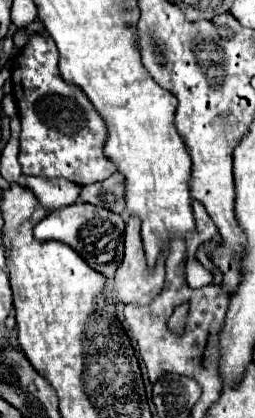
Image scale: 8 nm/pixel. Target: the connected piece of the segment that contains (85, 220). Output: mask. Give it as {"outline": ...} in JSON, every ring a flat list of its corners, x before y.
{"outline":[[71,204,63,210,53,210,45,220,41,220,35,226,35,238,39,240,59,240,69,244,93,270,105,274,107,278,113,278,117,266,123,258,123,232,125,232,125,220,101,206,89,206,89,204]]}

